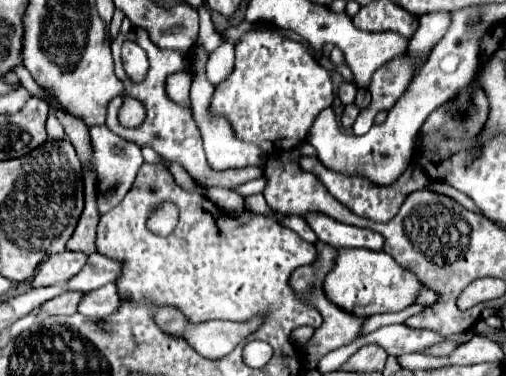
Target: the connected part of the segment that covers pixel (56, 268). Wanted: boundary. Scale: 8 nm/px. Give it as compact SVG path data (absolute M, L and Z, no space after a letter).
M61 252L51 254L41 266L39 272L31 280L31 288L43 288L43 286L63 286L69 278L73 278L83 264L87 262L87 256L81 252Z

